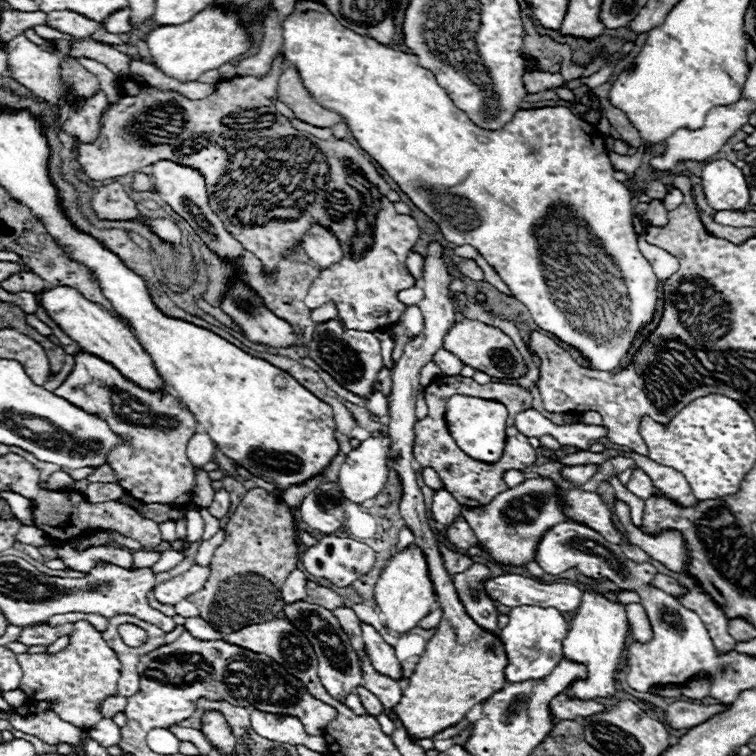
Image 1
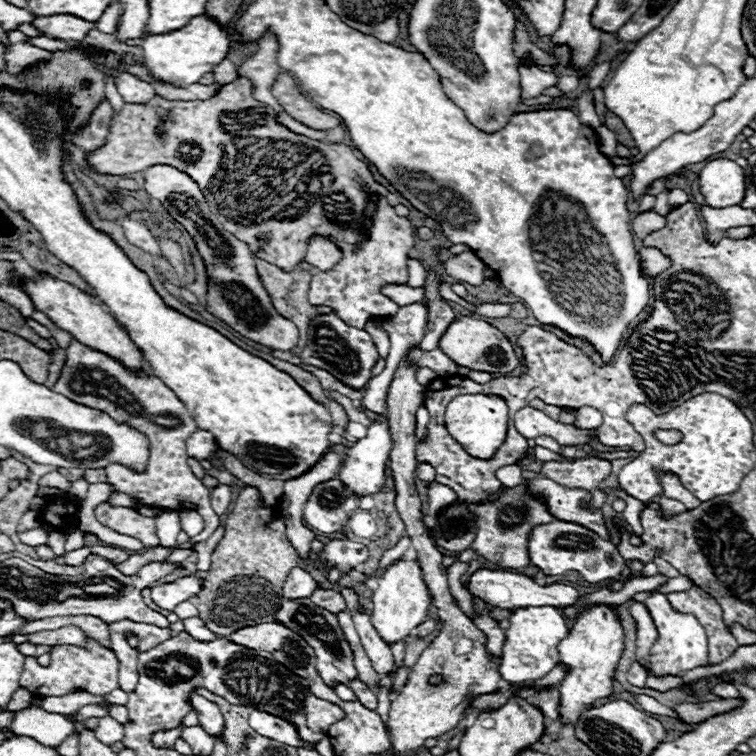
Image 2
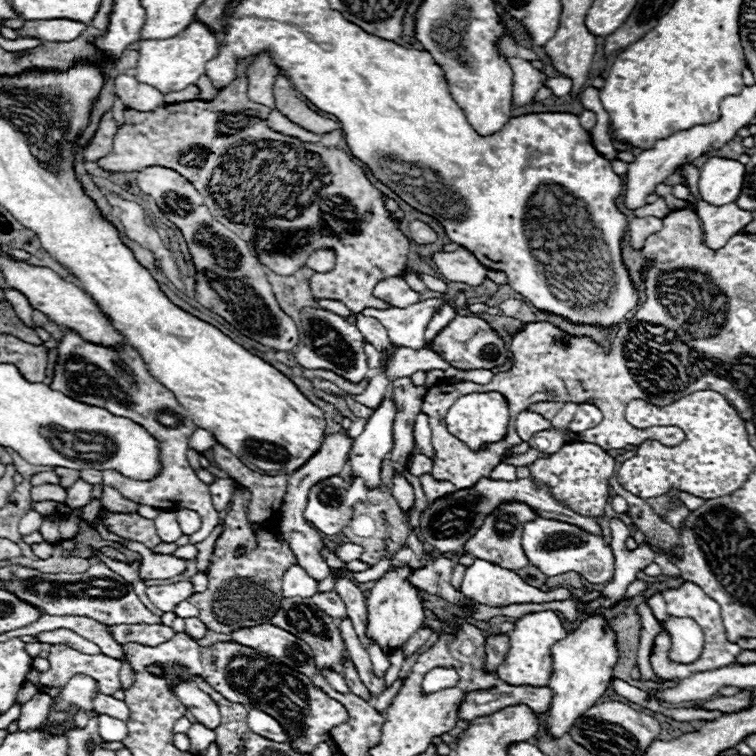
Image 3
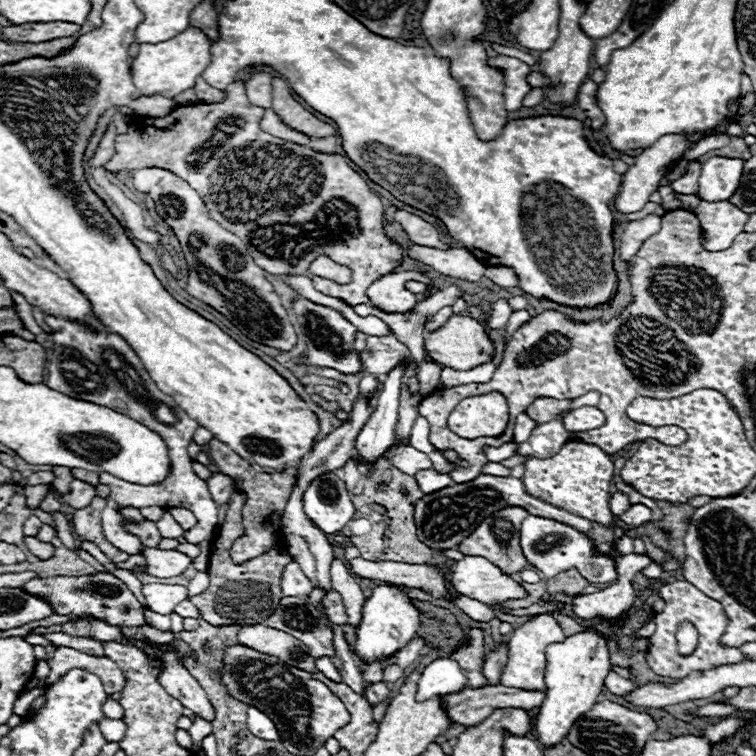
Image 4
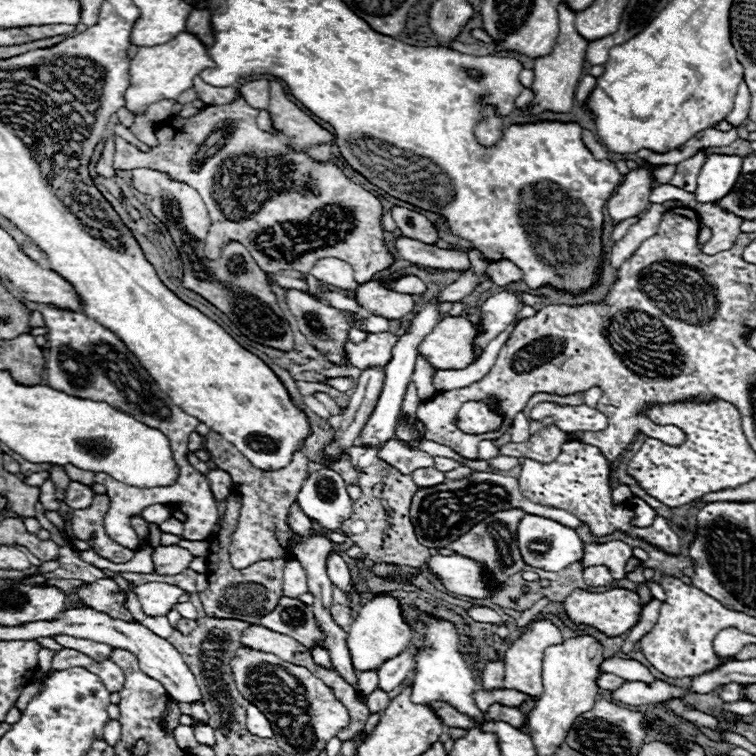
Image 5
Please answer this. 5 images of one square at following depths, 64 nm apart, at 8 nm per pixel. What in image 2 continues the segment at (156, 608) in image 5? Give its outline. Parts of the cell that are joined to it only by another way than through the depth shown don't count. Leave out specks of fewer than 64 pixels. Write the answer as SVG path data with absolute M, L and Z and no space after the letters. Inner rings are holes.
M186 576L186 578L178 578L176 582L170 584L162 584L162 586L154 586L152 590L152 600L164 608L164 610L172 610L176 608L176 604L188 600L190 596L200 592L200 576Z

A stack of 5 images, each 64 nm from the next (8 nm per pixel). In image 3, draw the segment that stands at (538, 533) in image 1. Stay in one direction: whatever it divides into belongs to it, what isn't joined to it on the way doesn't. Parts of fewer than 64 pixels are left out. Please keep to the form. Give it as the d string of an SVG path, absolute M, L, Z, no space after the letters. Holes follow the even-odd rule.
M502 504L502 508L496 508L494 512L490 512L490 516L486 516L480 530L464 544L464 552L482 560L490 560L492 564L498 564L506 570L518 572L520 568L530 564L522 550L522 528L526 520L534 520L534 516L536 514L526 504Z

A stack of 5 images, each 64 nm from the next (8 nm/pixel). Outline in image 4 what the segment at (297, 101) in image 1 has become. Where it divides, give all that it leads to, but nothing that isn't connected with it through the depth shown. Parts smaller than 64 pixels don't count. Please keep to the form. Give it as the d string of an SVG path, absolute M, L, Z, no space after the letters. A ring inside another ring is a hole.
M282 78L272 80L272 110L280 116L284 124L288 124L292 130L298 130L314 140L326 138L336 134L336 128L320 122L316 116L312 116L308 110L304 110L294 98L292 90Z

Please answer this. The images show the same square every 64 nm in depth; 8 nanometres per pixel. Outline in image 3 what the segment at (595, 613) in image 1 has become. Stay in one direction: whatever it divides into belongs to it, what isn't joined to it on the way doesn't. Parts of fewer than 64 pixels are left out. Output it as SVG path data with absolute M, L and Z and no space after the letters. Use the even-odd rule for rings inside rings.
M592 614L572 634L550 648L552 676L548 680L548 688L552 690L552 702L544 714L544 728L552 738L564 736L578 720L578 716L590 710L610 686L612 668L618 658L614 638L616 636L606 626L604 618L600 614Z

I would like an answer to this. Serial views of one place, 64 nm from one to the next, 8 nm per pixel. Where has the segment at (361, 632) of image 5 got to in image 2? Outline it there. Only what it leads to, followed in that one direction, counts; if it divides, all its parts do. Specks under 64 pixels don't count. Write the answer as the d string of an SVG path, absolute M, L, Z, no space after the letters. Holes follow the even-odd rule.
M398 562L392 564L378 580L372 590L372 626L380 634L386 644L402 642L412 634L416 626L420 626L428 618L430 596L428 588L422 580L422 570L414 562Z

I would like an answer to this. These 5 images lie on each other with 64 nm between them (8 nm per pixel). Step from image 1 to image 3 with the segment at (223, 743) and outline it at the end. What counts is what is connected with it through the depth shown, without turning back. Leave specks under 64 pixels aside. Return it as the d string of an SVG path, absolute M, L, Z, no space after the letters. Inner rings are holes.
M186 680L180 682L178 686L172 688L172 692L178 696L178 700L196 716L198 722L202 722L206 728L214 730L218 726L220 720L220 712L218 706L212 702L212 698L202 692L194 680Z

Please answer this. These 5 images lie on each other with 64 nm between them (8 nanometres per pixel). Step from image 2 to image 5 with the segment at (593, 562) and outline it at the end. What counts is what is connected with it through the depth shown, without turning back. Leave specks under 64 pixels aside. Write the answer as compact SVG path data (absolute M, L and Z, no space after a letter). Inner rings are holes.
M526 514L520 524L518 524L518 548L520 548L520 554L524 558L524 562L528 566L534 566L534 568L542 568L546 572L560 572L564 570L568 564L576 562L576 560L582 560L582 548L584 544L580 542L578 534L568 528L568 526L562 526L550 518L542 518L542 516L534 516L534 514ZM596 566L596 568L586 568L584 570L584 582L590 586L590 588L602 588L602 586L608 586L612 582L612 576L608 572L606 566Z

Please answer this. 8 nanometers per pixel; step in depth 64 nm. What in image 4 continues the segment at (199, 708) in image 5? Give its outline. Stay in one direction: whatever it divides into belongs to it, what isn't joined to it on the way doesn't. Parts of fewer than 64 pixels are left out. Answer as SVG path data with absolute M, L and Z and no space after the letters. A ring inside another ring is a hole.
M195 716L192 726L189 730L194 746L192 747L193 751L199 751L202 749L202 740L208 735L211 734L212 725L205 719Z

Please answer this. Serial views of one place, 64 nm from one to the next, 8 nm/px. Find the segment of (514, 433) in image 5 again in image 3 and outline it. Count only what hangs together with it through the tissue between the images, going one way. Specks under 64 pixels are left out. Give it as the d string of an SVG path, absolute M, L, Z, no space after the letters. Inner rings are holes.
M524 410L516 416L516 432L522 442L528 442L536 432L550 428L550 422L544 420L540 414L534 414L530 410Z

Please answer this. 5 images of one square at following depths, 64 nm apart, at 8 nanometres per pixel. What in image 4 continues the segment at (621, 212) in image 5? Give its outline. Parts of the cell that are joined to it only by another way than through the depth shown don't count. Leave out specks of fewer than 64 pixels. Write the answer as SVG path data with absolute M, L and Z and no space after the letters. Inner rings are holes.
M698 134L690 136L688 140L684 136L664 136L662 140L658 140L658 144L654 144L654 148L646 148L644 154L636 156L636 164L628 168L628 172L622 176L622 186L618 196L614 198L614 208L622 214L632 214L642 210L648 204L648 196L658 188L662 176L668 172L668 168L674 166L674 162L682 156L682 152L686 150L690 140L696 140Z

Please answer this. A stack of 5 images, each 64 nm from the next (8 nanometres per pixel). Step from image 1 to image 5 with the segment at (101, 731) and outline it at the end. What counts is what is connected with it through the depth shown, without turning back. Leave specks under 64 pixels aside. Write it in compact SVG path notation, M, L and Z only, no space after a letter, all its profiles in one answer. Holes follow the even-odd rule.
M111 719L104 727L104 739L109 746L115 746L121 737L121 724Z

